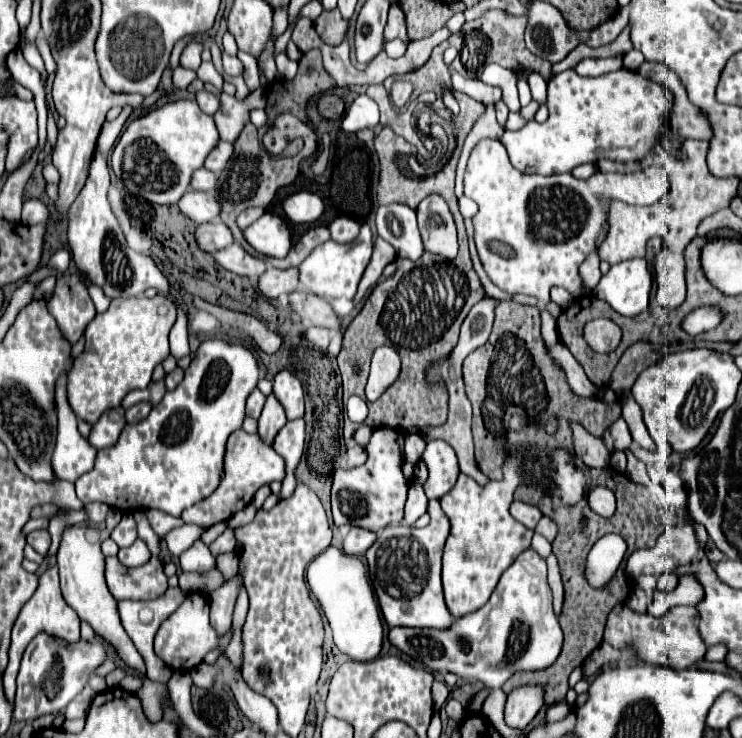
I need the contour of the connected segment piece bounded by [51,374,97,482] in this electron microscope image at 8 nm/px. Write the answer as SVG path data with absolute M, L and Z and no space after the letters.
M59 376L55 382L55 402L57 402L57 416L59 416L59 428L57 428L57 442L55 452L51 456L51 468L57 480L69 480L75 482L81 474L89 472L95 462L95 448L87 446L85 438L77 430L77 418L69 410L66 391L67 377Z

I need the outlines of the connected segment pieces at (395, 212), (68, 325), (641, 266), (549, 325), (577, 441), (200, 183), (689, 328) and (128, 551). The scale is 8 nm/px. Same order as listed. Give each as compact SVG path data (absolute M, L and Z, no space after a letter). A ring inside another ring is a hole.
M397 202L379 206L375 226L377 234L397 250L397 256L419 260L419 254L423 254L423 242L419 240L415 210Z
M63 274L57 278L53 296L47 300L47 310L55 318L61 336L73 346L83 336L85 326L93 320L95 306L87 292L89 282L79 274Z
M645 258L625 260L601 276L593 294L623 316L637 316L649 304L651 268Z
M541 308L541 320L543 320L543 340L547 342L547 346L559 344L561 340L557 334L557 320L545 308Z
M571 422L571 432L573 432L573 448L575 454L581 458L581 462L589 468L603 468L609 464L607 448L603 448L603 440L591 436L581 424Z
M199 168L193 172L191 176L191 188L193 190L201 190L201 192L209 192L217 188L217 176L205 168Z
M699 308L683 320L683 330L689 334L701 334L719 324L721 314L715 308Z
M137 538L129 548L119 550L117 558L119 558L119 562L121 562L125 568L137 568L137 566L141 566L141 564L147 564L147 562L149 562L151 552L149 552L147 544L145 544L143 540L139 540L139 538Z

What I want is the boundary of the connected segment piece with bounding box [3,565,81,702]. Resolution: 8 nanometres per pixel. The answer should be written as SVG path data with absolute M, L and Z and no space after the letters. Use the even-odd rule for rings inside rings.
M56 565L39 576L39 586L37 586L35 594L33 594L33 596L27 600L27 604L21 608L21 612L19 612L19 616L17 616L17 622L15 622L15 626L13 626L11 648L9 648L9 666L7 666L5 676L3 676L3 688L5 688L5 694L7 694L7 698L9 698L11 702L13 702L13 698L15 698L15 678L17 678L17 670L19 670L21 656L23 656L25 648L29 646L29 642L31 642L39 632L45 632L45 634L49 634L49 636L61 638L61 640L67 642L67 644L75 644L75 642L81 640L81 634L79 634L79 618L75 616L75 612L71 612L69 604L63 600L63 594L61 594L61 588L59 588L59 573Z

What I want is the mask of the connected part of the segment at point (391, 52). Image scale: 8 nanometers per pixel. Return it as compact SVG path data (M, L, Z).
M391 40L391 42L385 42L385 48L383 50L387 52L387 56L399 58L399 56L405 54L405 44L401 40Z

